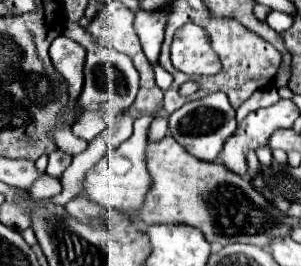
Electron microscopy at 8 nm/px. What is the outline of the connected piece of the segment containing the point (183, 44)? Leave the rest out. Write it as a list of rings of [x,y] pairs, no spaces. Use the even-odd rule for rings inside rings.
[[[186,24],[174,34],[172,64],[188,76],[212,76],[218,72],[220,60],[208,46],[204,30],[196,24]]]

